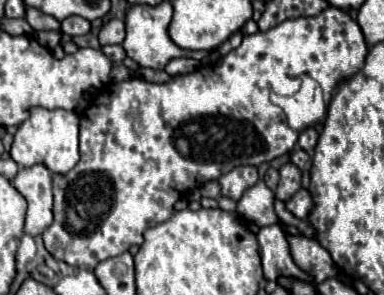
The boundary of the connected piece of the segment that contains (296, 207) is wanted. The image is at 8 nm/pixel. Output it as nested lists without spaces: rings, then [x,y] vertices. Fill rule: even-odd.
[[[299,189],[299,191],[293,195],[293,199],[287,201],[287,209],[289,209],[295,217],[299,217],[299,219],[309,217],[309,213],[311,213],[313,207],[315,207],[315,203],[313,203],[313,197],[311,197],[311,193],[309,193],[307,189]]]

